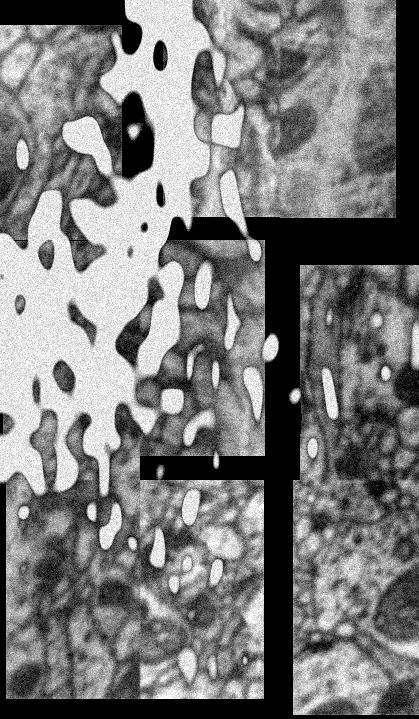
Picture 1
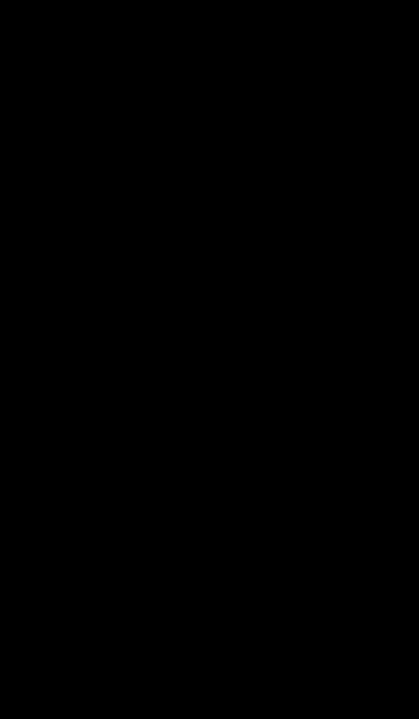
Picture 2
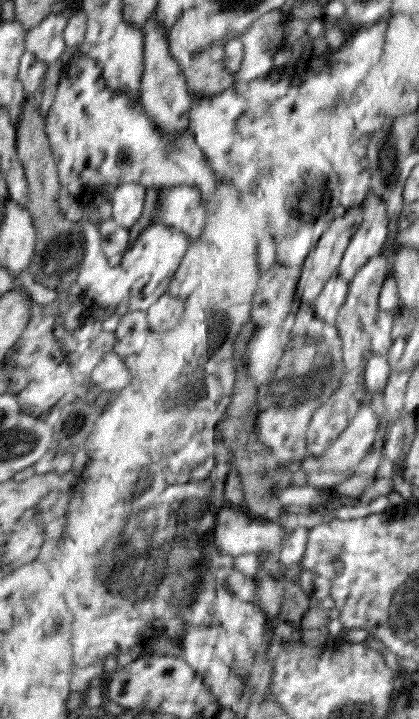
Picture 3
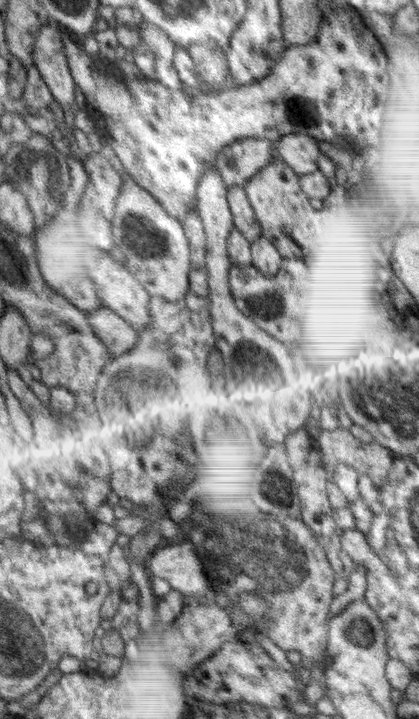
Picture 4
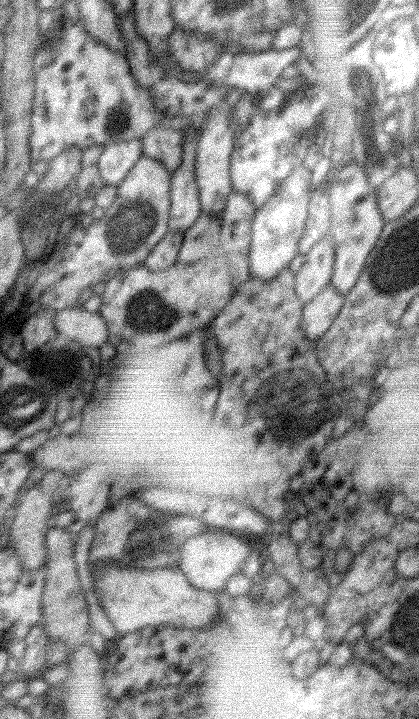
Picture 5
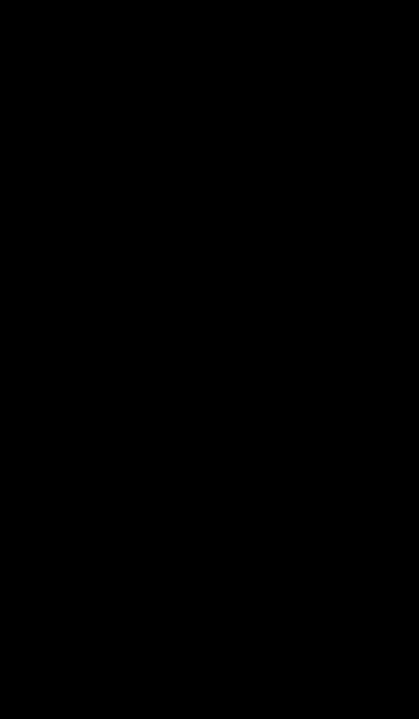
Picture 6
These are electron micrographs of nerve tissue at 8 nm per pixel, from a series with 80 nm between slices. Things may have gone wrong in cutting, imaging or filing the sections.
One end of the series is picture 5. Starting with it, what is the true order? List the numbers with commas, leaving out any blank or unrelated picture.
5, 1, 4, 3

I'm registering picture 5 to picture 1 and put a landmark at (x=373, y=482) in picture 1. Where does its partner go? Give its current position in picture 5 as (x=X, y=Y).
(x=379, y=493)

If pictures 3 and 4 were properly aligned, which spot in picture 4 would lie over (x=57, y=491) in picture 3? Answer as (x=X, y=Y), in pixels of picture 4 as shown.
(x=336, y=456)

